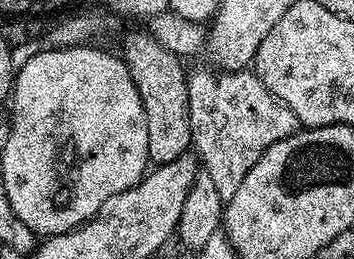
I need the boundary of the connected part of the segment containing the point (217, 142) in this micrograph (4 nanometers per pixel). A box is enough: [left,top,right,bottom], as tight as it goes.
[188,68,299,202]

